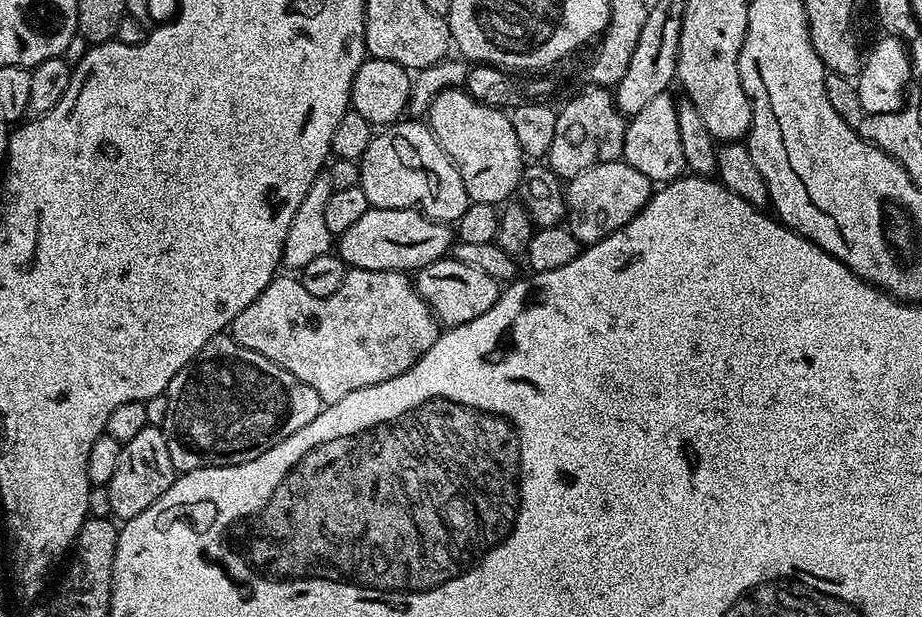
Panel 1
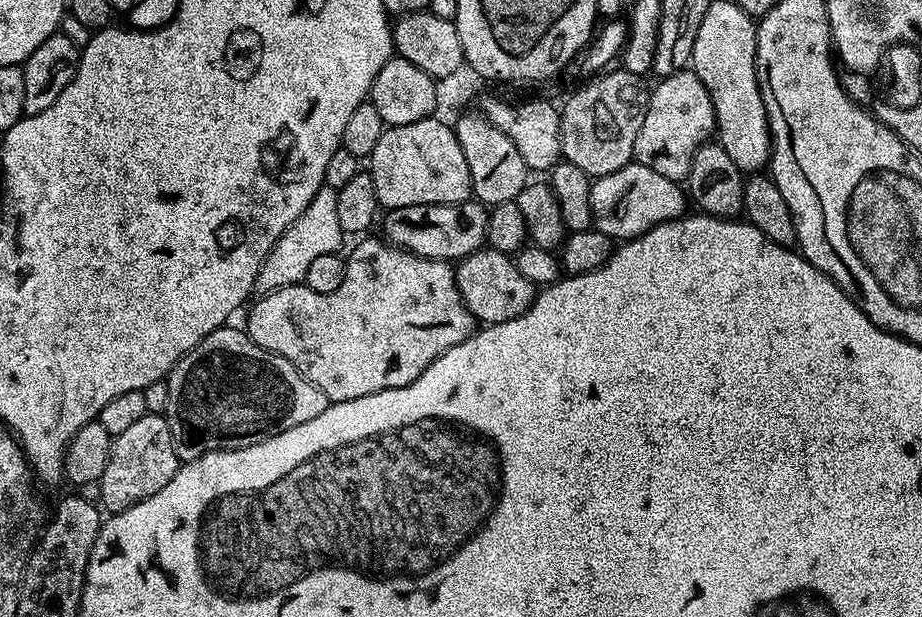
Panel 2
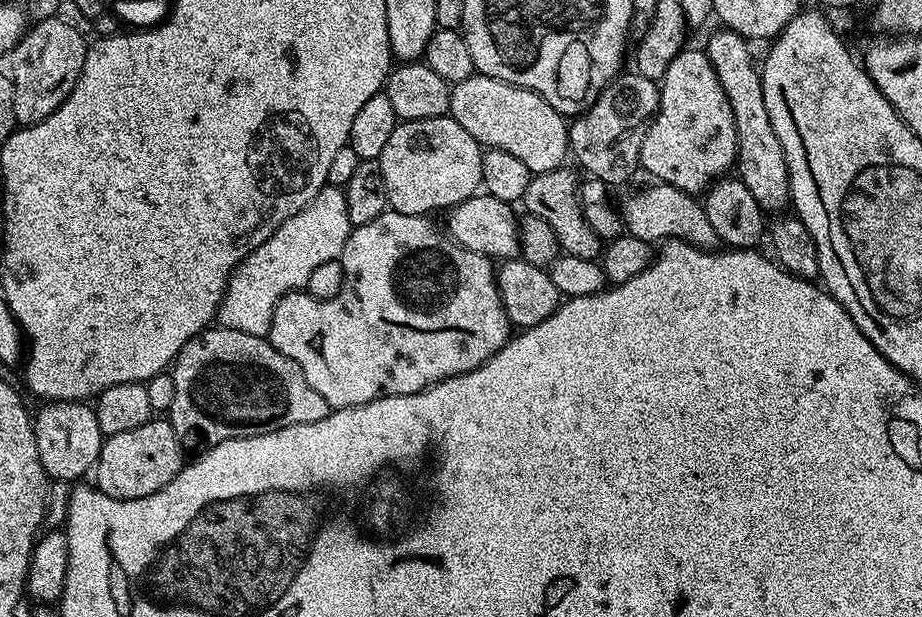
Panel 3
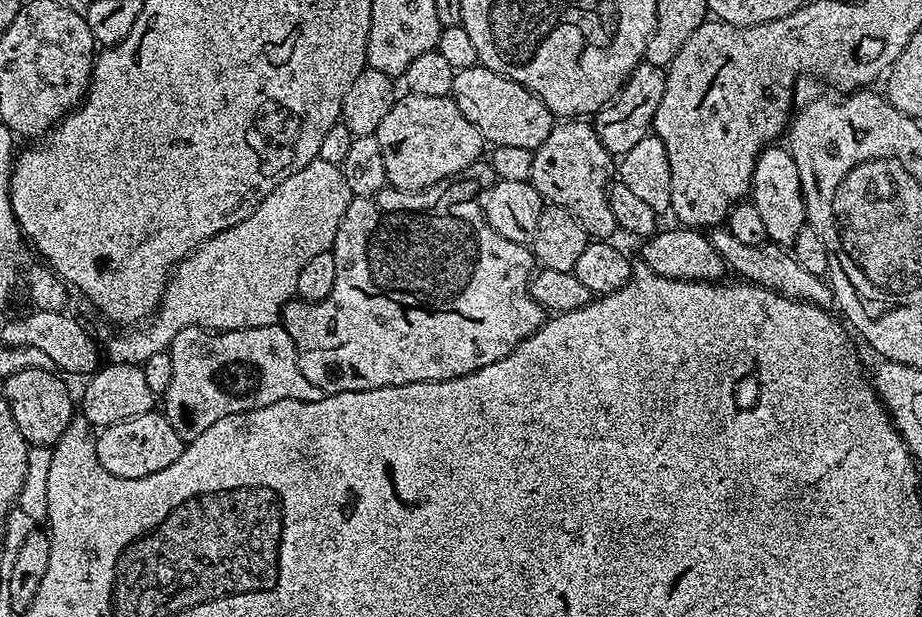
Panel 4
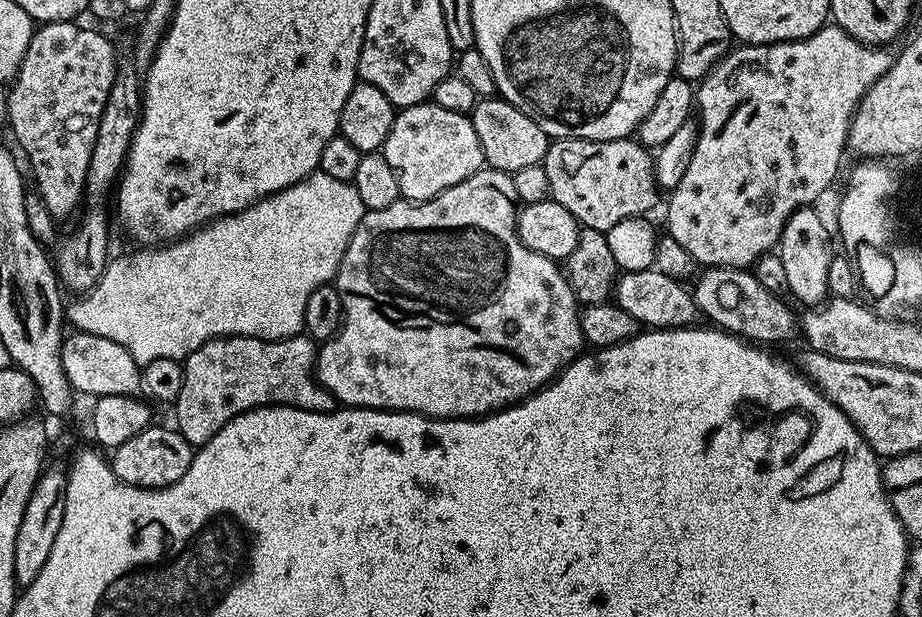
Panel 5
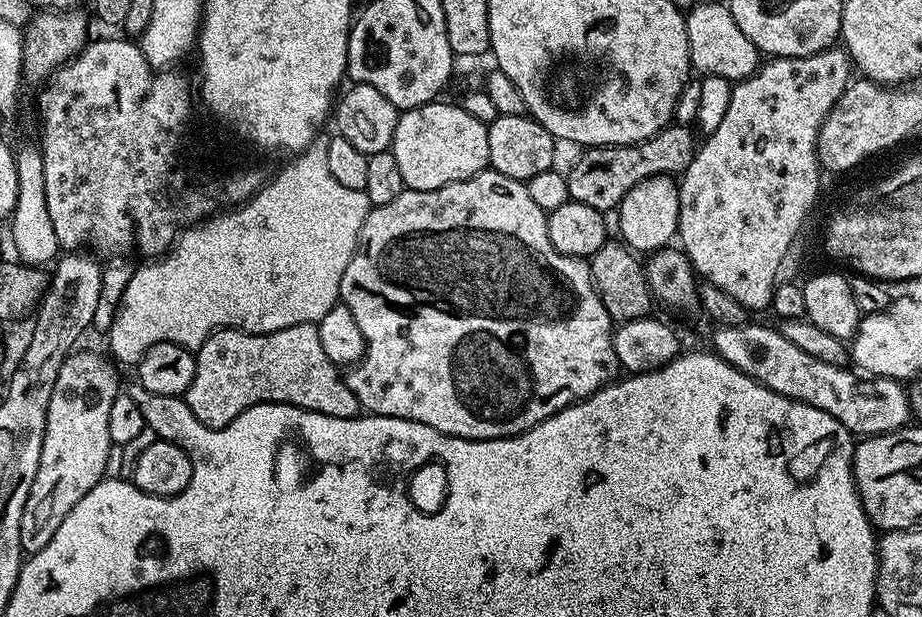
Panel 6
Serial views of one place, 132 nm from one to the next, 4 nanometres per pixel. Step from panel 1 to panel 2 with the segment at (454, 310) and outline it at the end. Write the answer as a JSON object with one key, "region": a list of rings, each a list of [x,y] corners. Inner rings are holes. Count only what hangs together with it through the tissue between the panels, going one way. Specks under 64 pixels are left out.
{"region":[[[485,246],[465,256],[455,265],[454,271],[458,294],[473,321],[481,325],[510,322],[510,318],[521,316],[536,299],[537,285],[522,278],[515,259],[509,253]]]}

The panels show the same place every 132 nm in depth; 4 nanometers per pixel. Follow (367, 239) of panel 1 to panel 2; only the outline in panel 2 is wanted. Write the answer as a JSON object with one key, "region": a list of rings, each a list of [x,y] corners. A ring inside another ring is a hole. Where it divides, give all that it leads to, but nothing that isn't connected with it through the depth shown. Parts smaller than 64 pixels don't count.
{"region":[[[472,198],[461,204],[419,204],[394,208],[385,215],[388,217],[384,220],[382,236],[393,248],[404,248],[422,258],[459,262],[485,247],[488,213],[485,205]]]}

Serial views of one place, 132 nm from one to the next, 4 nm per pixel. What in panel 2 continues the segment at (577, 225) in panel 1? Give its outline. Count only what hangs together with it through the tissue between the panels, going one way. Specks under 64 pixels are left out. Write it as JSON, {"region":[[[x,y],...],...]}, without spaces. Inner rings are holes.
{"region":[[[631,162],[614,174],[595,177],[589,190],[592,223],[596,231],[606,234],[613,242],[635,240],[662,222],[677,220],[685,215],[686,192],[677,181],[665,178],[650,166]]]}

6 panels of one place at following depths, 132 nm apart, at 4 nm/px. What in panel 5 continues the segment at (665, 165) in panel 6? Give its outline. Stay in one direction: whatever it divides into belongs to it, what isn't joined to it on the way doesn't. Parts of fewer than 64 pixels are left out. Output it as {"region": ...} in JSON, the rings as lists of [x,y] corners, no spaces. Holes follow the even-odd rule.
{"region":[[[636,138],[623,140],[558,140],[548,145],[542,161],[550,178],[549,197],[566,206],[585,228],[606,233],[624,219],[648,214],[656,204],[658,187],[653,153]]]}

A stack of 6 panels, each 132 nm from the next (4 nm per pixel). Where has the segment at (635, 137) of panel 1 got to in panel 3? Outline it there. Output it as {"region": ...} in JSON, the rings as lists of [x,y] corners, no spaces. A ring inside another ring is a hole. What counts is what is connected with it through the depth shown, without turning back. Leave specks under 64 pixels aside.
{"region":[[[691,46],[685,47],[666,66],[664,79],[659,81],[660,108],[652,116],[639,137],[638,159],[649,172],[649,177],[674,186],[683,192],[700,194],[714,180],[723,177],[736,162],[736,123],[730,110],[730,102],[726,98],[726,90],[722,90],[722,82],[718,82],[714,66],[710,62],[707,51]]]}

